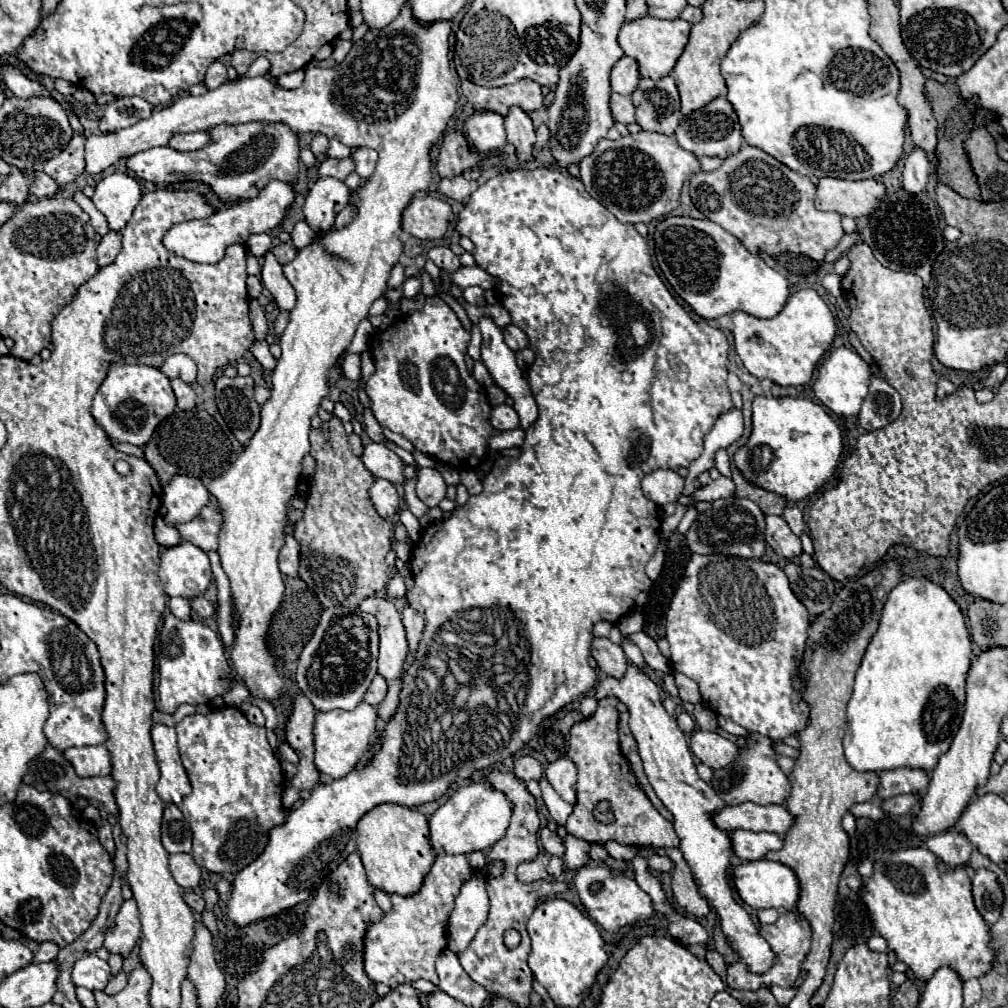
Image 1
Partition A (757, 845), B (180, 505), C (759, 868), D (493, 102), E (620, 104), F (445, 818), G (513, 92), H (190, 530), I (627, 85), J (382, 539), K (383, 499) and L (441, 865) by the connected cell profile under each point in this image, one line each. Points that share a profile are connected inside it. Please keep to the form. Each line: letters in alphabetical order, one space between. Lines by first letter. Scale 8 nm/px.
A
B
C
D G
E
F
H
I
J
K
L

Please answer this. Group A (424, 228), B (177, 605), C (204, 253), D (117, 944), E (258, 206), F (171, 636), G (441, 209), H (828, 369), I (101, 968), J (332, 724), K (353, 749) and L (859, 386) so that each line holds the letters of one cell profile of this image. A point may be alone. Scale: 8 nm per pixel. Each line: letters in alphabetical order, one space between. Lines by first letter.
A G
B
C E
D
F
H L
I
J K

